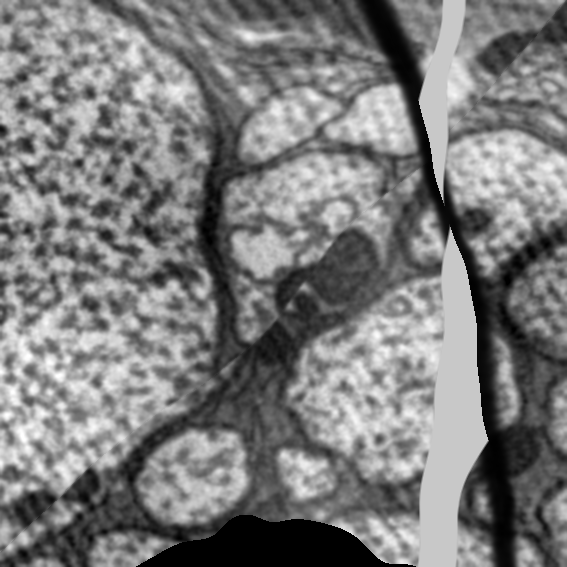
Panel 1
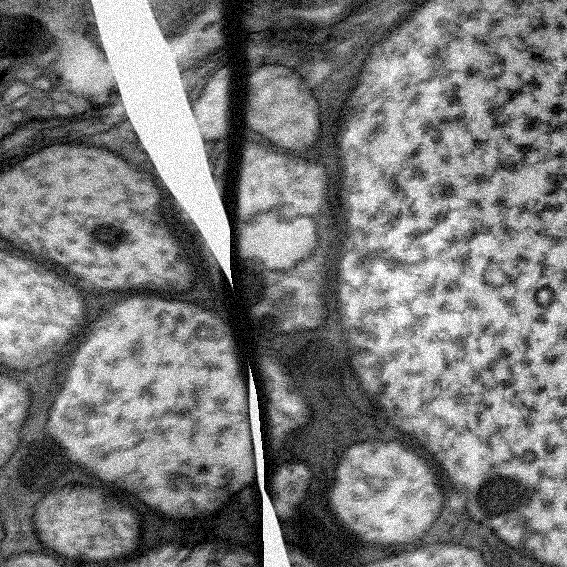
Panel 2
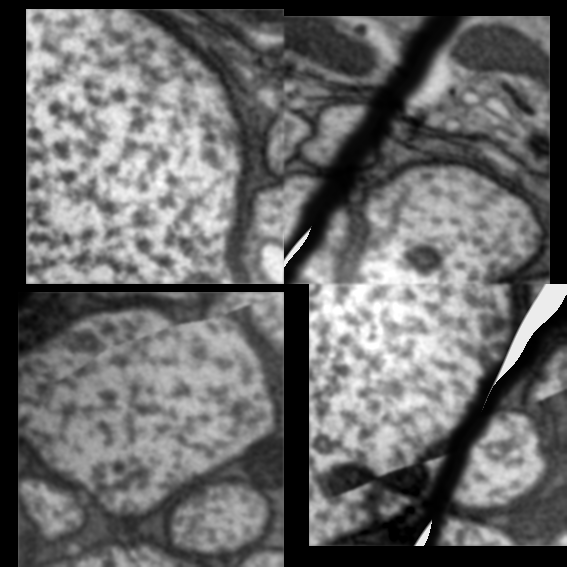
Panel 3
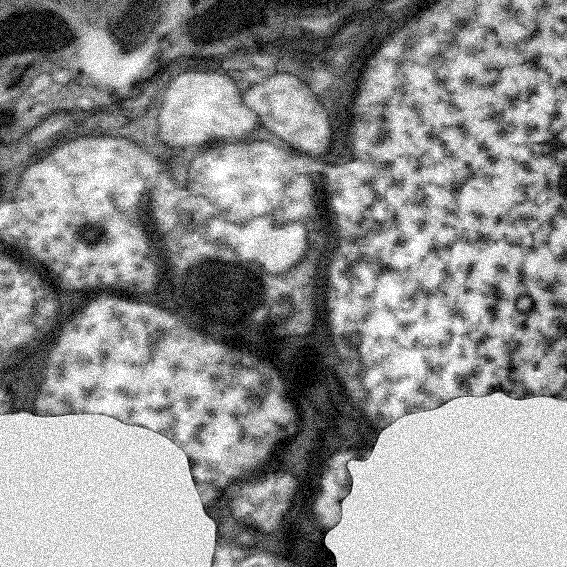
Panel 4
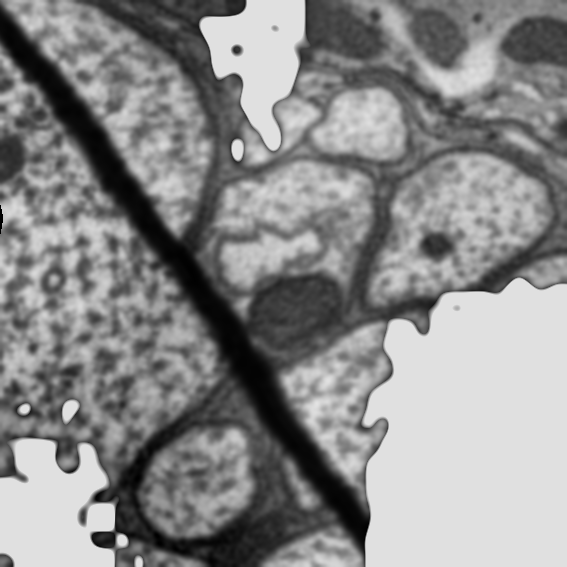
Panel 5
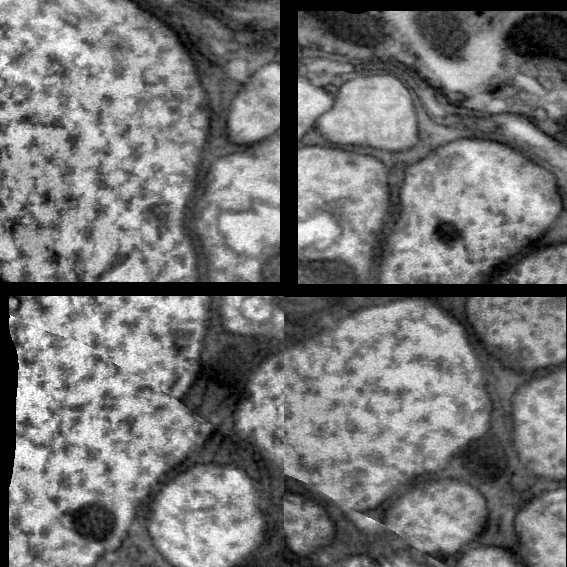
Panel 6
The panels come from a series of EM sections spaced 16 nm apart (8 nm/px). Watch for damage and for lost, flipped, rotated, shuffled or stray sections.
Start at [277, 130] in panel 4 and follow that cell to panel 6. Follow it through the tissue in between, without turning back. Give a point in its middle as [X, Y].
[273, 98]

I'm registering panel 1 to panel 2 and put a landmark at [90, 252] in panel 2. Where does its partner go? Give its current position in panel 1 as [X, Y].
[491, 238]

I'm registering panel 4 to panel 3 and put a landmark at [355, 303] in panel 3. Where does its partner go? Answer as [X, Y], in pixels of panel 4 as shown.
[478, 321]

